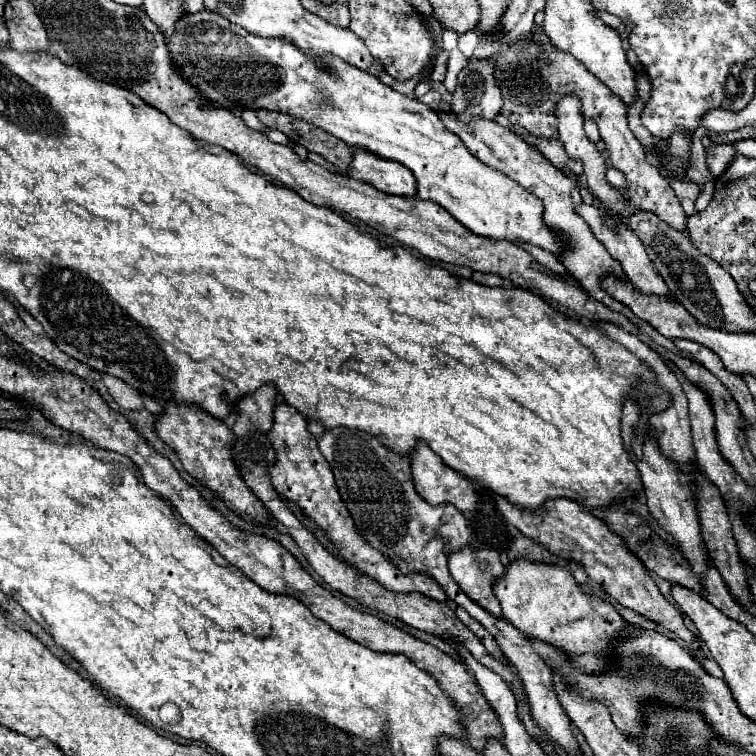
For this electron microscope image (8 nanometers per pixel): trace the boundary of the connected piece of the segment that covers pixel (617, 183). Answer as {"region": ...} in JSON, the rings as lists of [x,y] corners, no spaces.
{"region":[[[610,167],[610,169],[608,169],[608,173],[606,173],[606,177],[608,177],[610,185],[614,185],[614,187],[618,187],[618,189],[626,191],[626,179],[624,179],[624,173],[622,173],[622,171],[618,171],[618,169]]]}

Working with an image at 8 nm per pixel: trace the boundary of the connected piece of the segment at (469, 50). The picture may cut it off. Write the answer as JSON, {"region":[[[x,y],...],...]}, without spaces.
{"region":[[[466,31],[466,33],[460,33],[460,37],[458,37],[458,47],[460,47],[460,51],[464,53],[466,59],[472,57],[478,43],[480,43],[480,37],[478,37],[476,31]]]}

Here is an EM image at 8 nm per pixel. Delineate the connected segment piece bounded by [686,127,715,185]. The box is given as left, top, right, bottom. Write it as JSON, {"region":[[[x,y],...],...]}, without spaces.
{"region":[[[699,127],[694,132],[690,151],[691,164],[686,170],[686,177],[699,185],[715,180],[707,168],[705,147],[701,143],[701,138],[706,134],[704,127]]]}

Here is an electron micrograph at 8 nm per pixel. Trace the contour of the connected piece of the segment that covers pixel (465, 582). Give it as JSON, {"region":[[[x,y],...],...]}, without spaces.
{"region":[[[466,545],[462,551],[448,555],[448,569],[452,579],[472,601],[482,605],[492,615],[502,617],[492,585],[504,573],[504,565],[494,549]]]}

